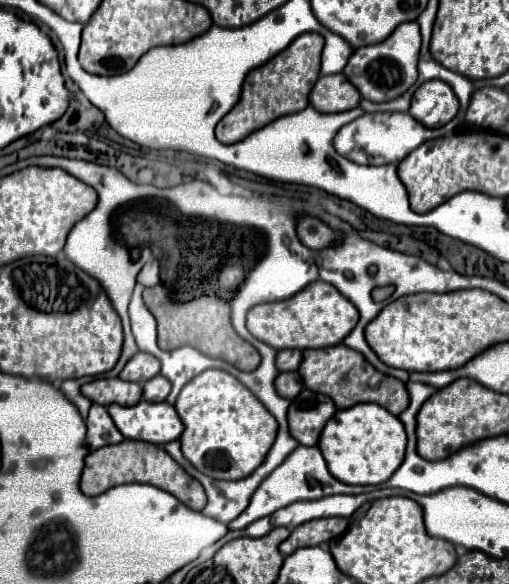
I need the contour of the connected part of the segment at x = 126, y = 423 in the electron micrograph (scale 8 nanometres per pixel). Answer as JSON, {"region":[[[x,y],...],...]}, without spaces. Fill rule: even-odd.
{"region":[[[139,401],[137,405],[123,407],[111,405],[109,415],[115,421],[121,435],[135,441],[147,441],[153,445],[165,445],[179,439],[183,433],[183,423],[169,403],[149,403]]]}

